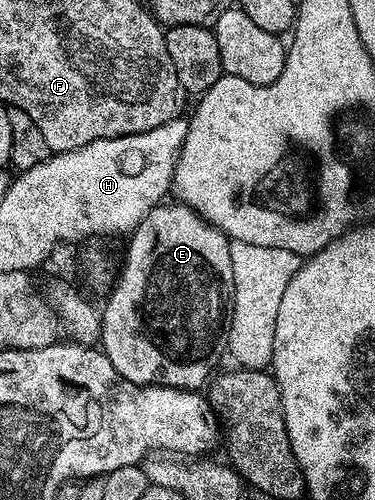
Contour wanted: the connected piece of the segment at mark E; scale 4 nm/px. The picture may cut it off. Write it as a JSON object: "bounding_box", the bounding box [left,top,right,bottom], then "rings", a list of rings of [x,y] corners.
{"bounding_box":[100,203,232,391],"rings":[[[163,203],[156,206],[152,211],[148,211],[146,218],[129,234],[128,240],[130,240],[130,246],[126,249],[126,258],[120,261],[120,272],[117,274],[116,280],[109,290],[109,293],[111,292],[110,298],[107,299],[106,305],[103,304],[101,306],[102,336],[100,348],[112,363],[112,367],[116,367],[118,374],[132,383],[136,383],[137,385],[163,385],[169,389],[198,391],[211,380],[212,374],[219,368],[219,366],[217,367],[218,360],[221,359],[222,353],[224,357],[228,349],[226,335],[230,332],[232,293],[227,286],[226,289],[222,286],[222,281],[218,277],[224,277],[224,279],[232,278],[231,240],[217,225],[210,225],[206,222],[195,209],[189,209],[181,203],[170,204]]]}

